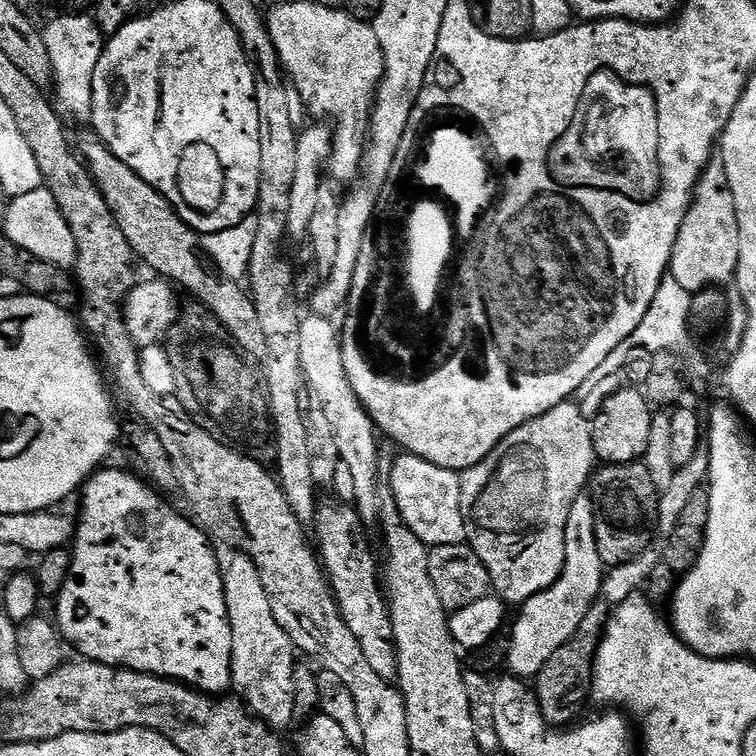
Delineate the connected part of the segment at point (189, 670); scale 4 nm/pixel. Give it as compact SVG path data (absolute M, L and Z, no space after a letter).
M101 467L92 473L83 485L84 497L80 500L80 521L74 524L74 535L70 545L72 561L66 582L60 595L55 597L55 623L60 629L61 636L69 645L77 648L79 655L86 660L97 660L99 664L109 664L112 668L129 668L135 672L145 672L151 676L164 676L167 680L179 680L213 698L227 693L232 688L232 631L226 610L224 583L220 577L220 562L217 553L212 553L213 545L209 537L200 531L199 527L187 515L175 512L167 504L165 497L157 492L151 484L145 484L139 476L131 471L123 472L120 468Z

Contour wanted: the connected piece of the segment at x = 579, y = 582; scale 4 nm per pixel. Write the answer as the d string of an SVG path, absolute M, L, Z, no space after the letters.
M580 495L574 506L570 506L570 518L566 518L566 562L562 574L549 588L534 594L534 598L530 598L519 609L520 617L512 628L512 640L507 641L506 668L511 675L525 682L535 678L550 656L575 634L601 595L602 585L596 581L596 563L600 555L595 521L596 511L591 495Z

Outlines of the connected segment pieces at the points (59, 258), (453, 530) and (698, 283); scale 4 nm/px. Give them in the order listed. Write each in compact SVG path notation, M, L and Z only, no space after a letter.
M40 187L14 197L7 201L8 209L4 212L3 235L8 237L22 250L28 252L29 257L42 262L54 262L54 266L68 270L76 263L76 243L70 234L70 226L66 222L54 194L50 190Z
M400 454L392 464L390 491L396 500L404 525L422 543L429 546L465 543L460 473L434 466L434 462L426 462L411 454Z
M720 158L709 159L700 174L696 191L692 194L692 204L682 218L676 235L668 272L690 294L695 294L713 286L724 286L736 275L738 266L738 219L735 214L734 197L730 182L727 181L726 166Z

